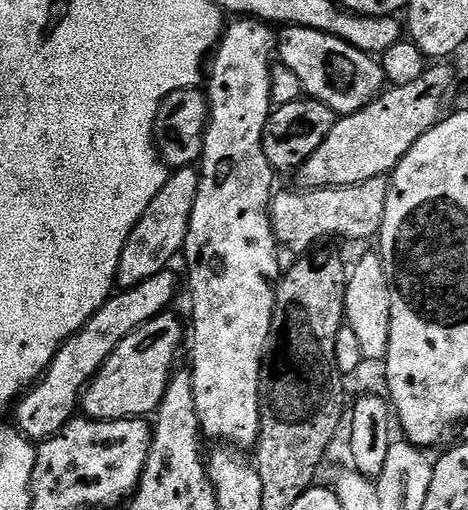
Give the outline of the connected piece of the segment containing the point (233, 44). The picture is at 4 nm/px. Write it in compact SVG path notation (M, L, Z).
M236 18L232 21L211 53L210 67L206 72L208 125L204 127L204 150L198 161L200 185L194 198L194 210L188 219L182 260L188 263L188 284L192 287L190 371L200 427L205 437L213 436L216 442L227 442L240 450L252 450L260 436L260 369L276 301L273 281L282 272L280 260L276 257L278 241L270 215L274 169L270 162L266 162L262 150L266 122L274 107L270 90L274 32L260 19Z

